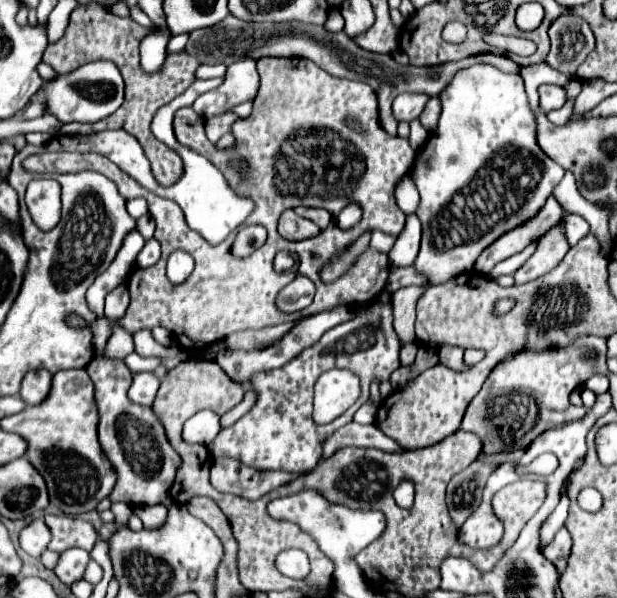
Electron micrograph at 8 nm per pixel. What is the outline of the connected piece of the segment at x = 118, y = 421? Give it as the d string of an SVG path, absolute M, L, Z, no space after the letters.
M91 363L91 371L87 373L97 387L95 401L99 407L99 443L119 475L117 487L111 493L111 501L125 501L133 505L165 505L169 509L173 505L169 489L175 481L175 473L181 465L181 457L175 453L175 449L167 441L165 429L159 417L153 413L153 409L137 405L127 397L127 391L133 381L133 373L129 371L127 365L121 365L121 363Z

